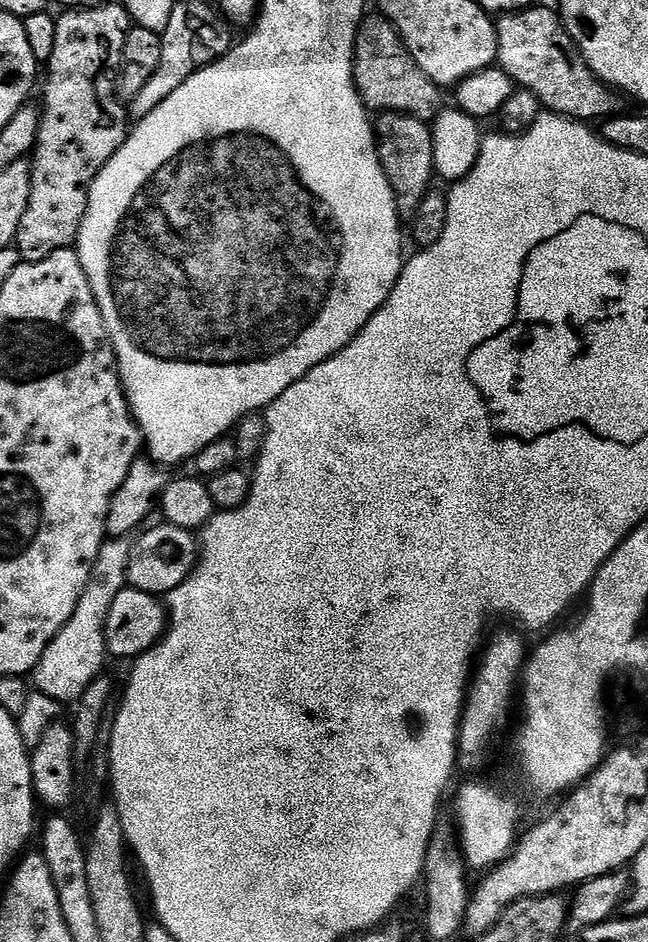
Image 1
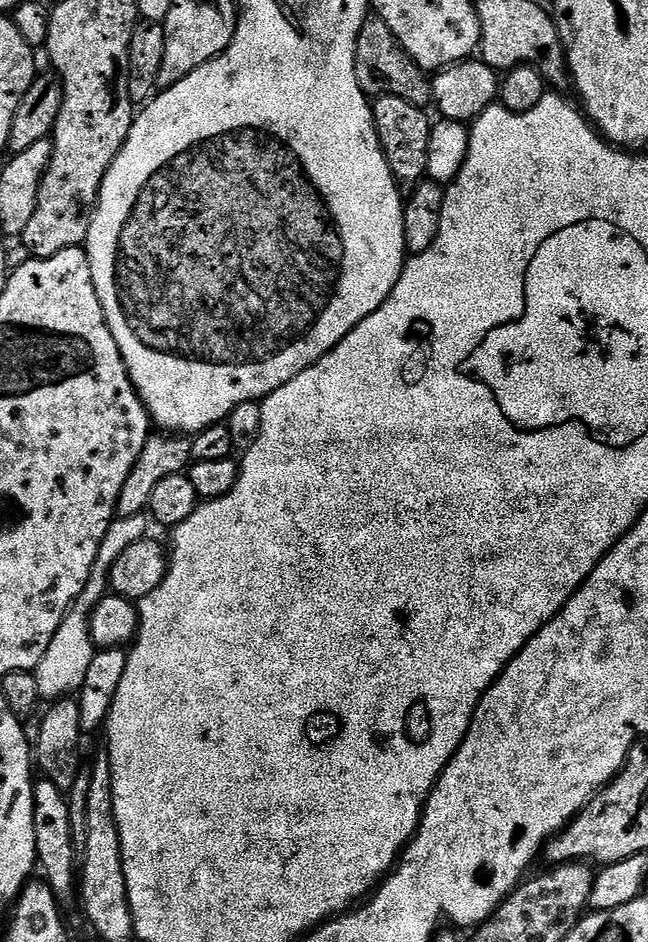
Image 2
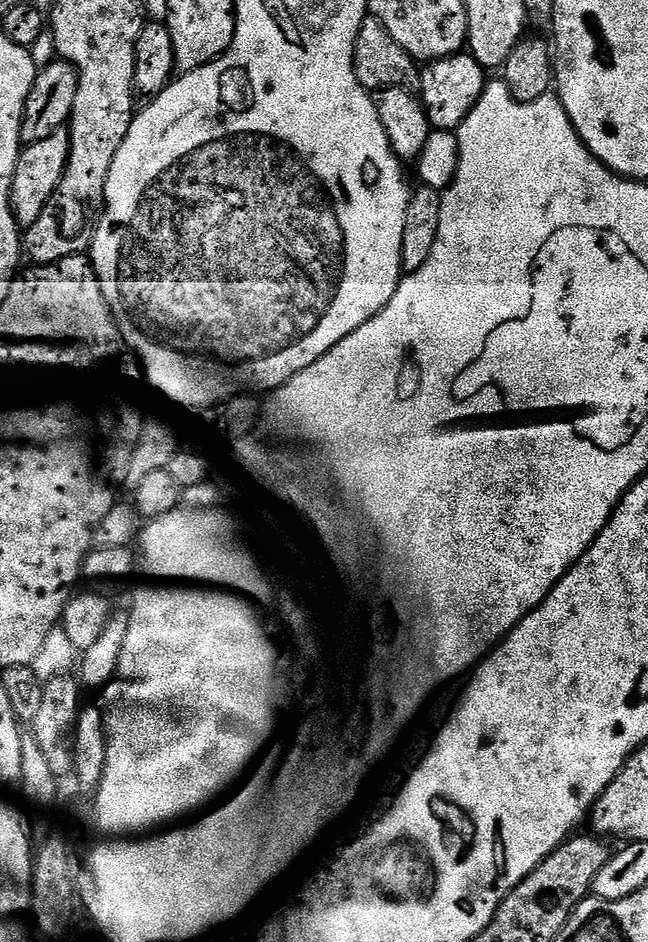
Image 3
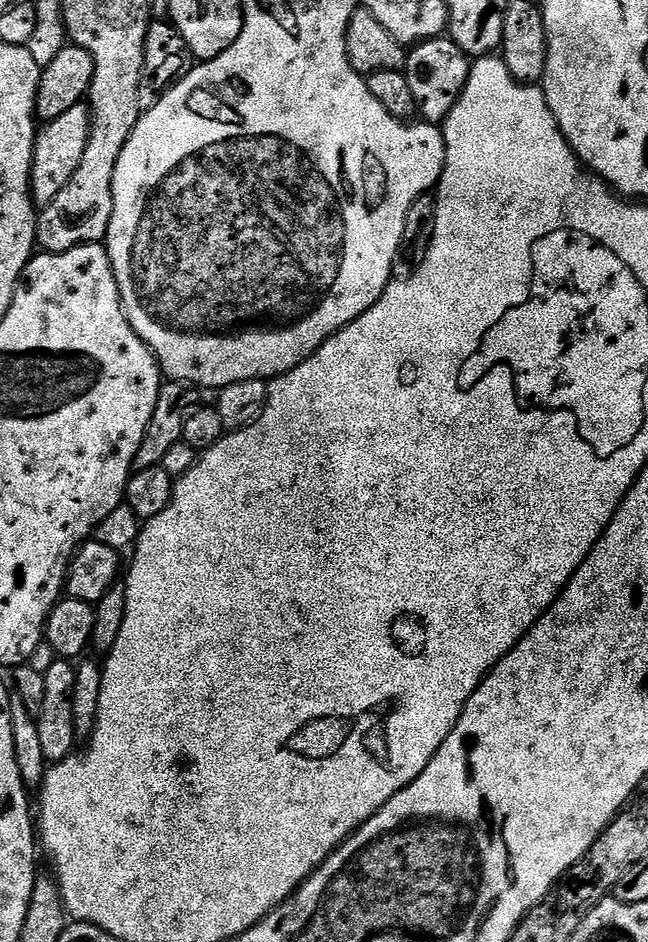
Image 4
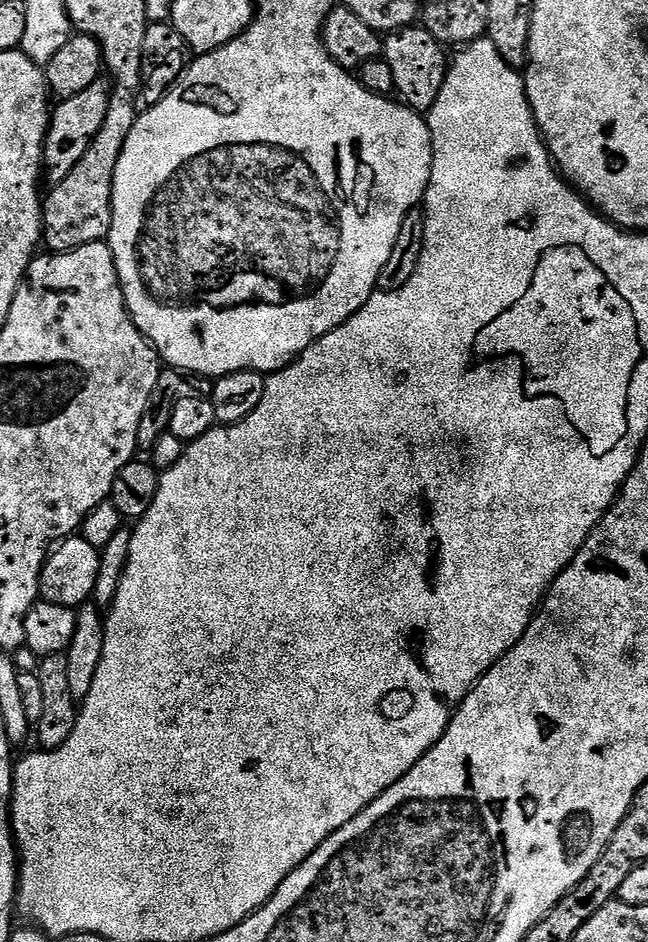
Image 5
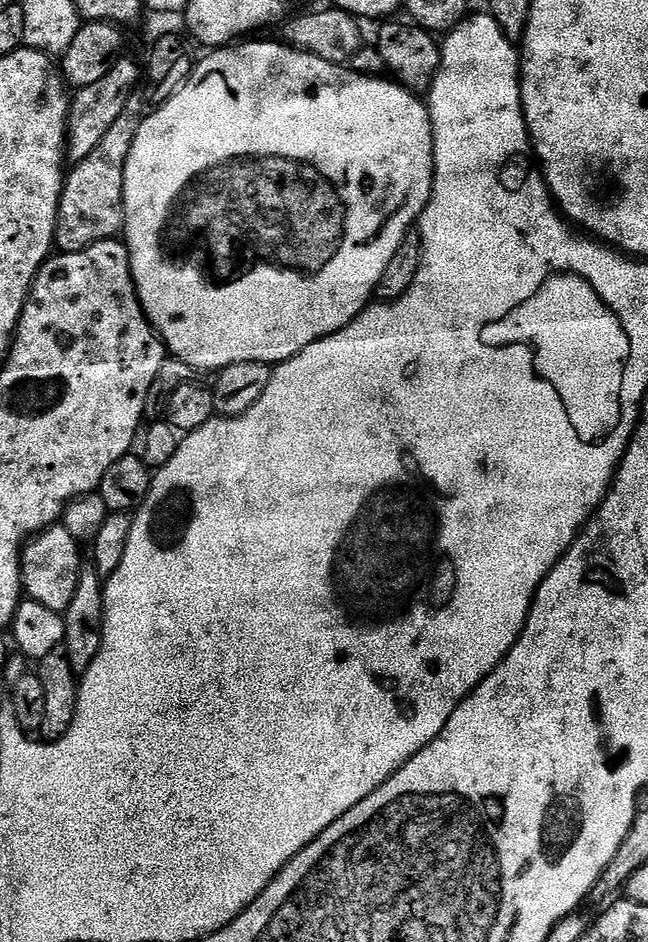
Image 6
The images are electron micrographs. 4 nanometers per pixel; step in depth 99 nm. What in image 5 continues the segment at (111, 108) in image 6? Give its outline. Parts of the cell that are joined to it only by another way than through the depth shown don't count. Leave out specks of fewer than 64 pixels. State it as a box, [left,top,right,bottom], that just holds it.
[42,79,112,186]

